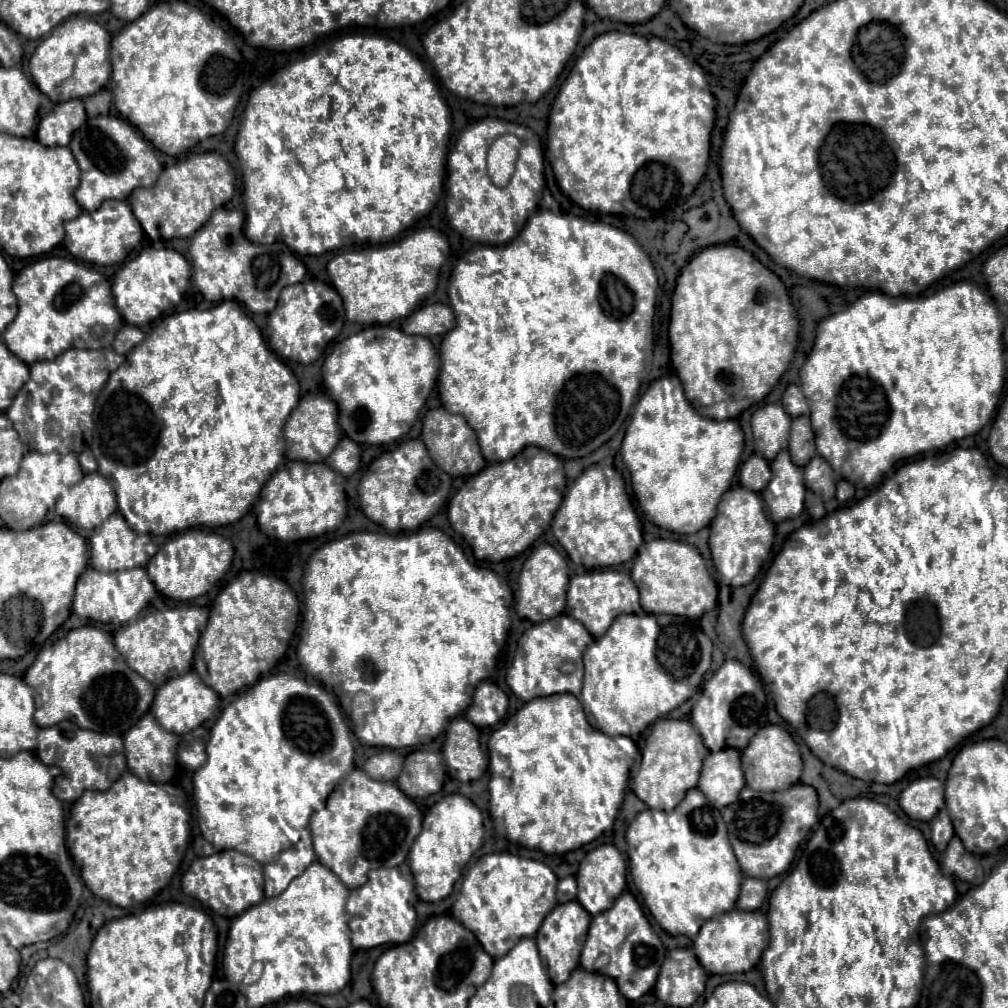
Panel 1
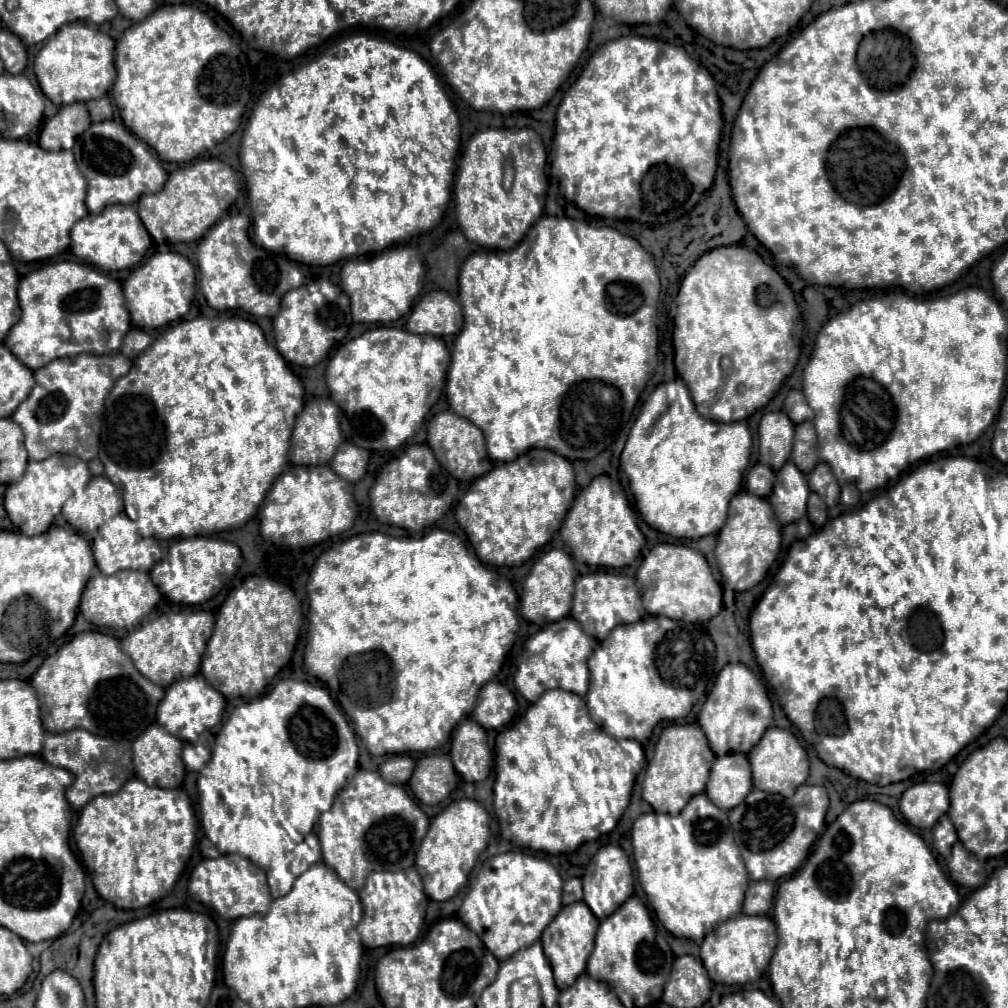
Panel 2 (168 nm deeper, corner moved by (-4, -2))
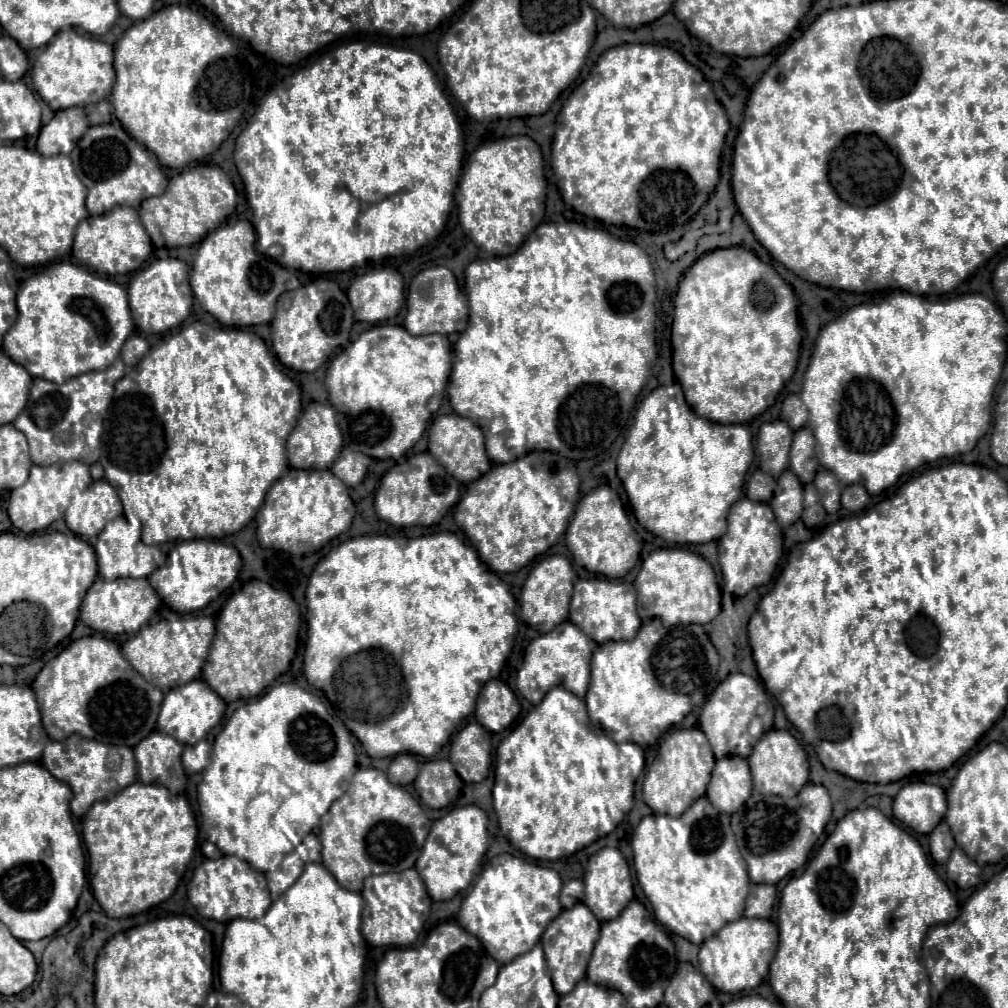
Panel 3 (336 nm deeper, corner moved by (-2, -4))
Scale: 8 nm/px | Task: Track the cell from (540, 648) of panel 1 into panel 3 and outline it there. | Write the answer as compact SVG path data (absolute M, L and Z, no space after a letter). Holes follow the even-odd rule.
M564 621L556 625L550 633L530 641L524 653L522 669L518 671L516 677L516 687L520 695L532 705L540 703L544 693L548 693L548 689L552 687L564 687L566 691L584 697L590 683L590 655L592 655L592 639L574 623Z

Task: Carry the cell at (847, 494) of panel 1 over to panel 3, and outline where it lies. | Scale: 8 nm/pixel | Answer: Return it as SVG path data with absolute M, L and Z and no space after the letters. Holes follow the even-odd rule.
M848 485L842 491L842 507L852 513L858 513L868 503L868 499L870 497L862 485Z

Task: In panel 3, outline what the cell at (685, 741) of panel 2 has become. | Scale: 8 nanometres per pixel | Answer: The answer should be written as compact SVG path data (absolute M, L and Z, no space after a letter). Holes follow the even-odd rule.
M696 727L672 729L664 735L658 755L650 765L650 769L646 771L642 787L644 803L654 813L678 817L680 813L684 813L684 809L688 809L688 805L692 805L692 801L704 797L712 769L714 769L714 755L704 733Z

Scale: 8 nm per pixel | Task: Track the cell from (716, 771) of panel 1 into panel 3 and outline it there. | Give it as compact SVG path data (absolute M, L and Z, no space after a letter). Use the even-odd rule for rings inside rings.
M724 757L716 761L706 797L720 809L720 813L736 813L750 797L752 777L744 757Z

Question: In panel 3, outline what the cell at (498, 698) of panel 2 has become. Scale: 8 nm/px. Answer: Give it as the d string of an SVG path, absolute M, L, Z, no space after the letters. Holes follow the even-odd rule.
M492 679L484 685L476 701L476 719L484 729L500 733L516 719L518 713L520 703L506 683Z

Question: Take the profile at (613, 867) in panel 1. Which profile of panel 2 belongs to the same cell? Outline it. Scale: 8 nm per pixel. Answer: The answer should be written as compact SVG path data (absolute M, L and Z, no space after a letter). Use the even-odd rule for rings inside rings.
M606 845L602 847L592 861L588 863L584 871L584 903L592 909L592 913L598 919L604 919L606 915L612 915L632 893L634 893L634 881L632 881L632 865L628 855L618 845Z

